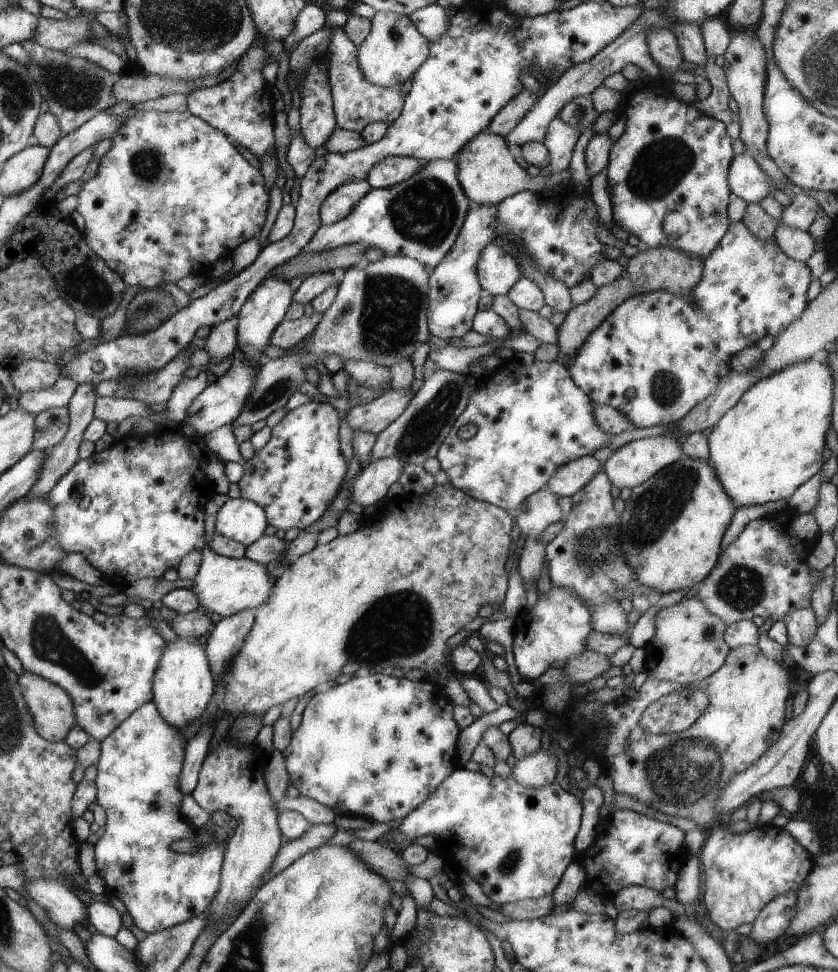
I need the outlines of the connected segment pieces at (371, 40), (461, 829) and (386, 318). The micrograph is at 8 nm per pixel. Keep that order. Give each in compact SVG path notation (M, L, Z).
M375 11L370 18L367 38L357 47L357 64L361 74L380 87L402 85L427 58L429 41L415 28L408 15Z
M458 765L417 808L401 819L396 828L389 829L375 841L389 844L401 852L416 838L427 833L434 838L443 836L445 840L451 840L451 856L457 862L457 868L473 878L496 907L523 899L535 900L553 892L565 868L576 859L574 838L581 815L582 804L579 799L555 782L539 788L524 787L513 775L505 779L497 774L487 777L481 772L471 772Z
M385 255L384 257L380 258L375 262L367 263L367 266L365 266L365 268L363 269L351 267L347 270L344 270L343 278L341 278L341 282L339 282L339 285L336 288L336 293L333 302L331 303L331 306L327 308L327 310L324 310L321 313L320 319L317 321L315 328L304 339L299 341L299 344L296 343L296 345L293 345L288 349L284 349L282 356L279 356L278 358L274 359L267 359L265 360L265 362L263 362L263 364L261 364L258 370L258 374L256 375L252 393L249 397L247 397L247 401L245 401L244 407L236 416L236 419L232 422L231 425L229 425L230 429L232 430L233 425L251 426L251 424L257 422L257 420L265 419L267 416L269 416L269 414L271 414L271 412L273 413L276 409L283 408L289 396L291 396L294 392L298 392L299 386L301 386L301 384L305 382L305 375L303 374L304 368L307 368L307 366L313 366L315 362L319 362L321 364L323 362L323 358L325 358L325 356L327 356L328 354L336 354L342 360L343 364L344 362L347 362L347 360L356 360L369 361L384 367L390 367L392 364L395 364L400 360L410 358L415 348L417 348L417 346L419 346L421 342L427 341L427 339L431 335L426 325L426 308L428 305L426 294L429 290L429 275L429 270L426 269L426 266L424 264L421 264L418 260L412 259L411 257L401 255Z

